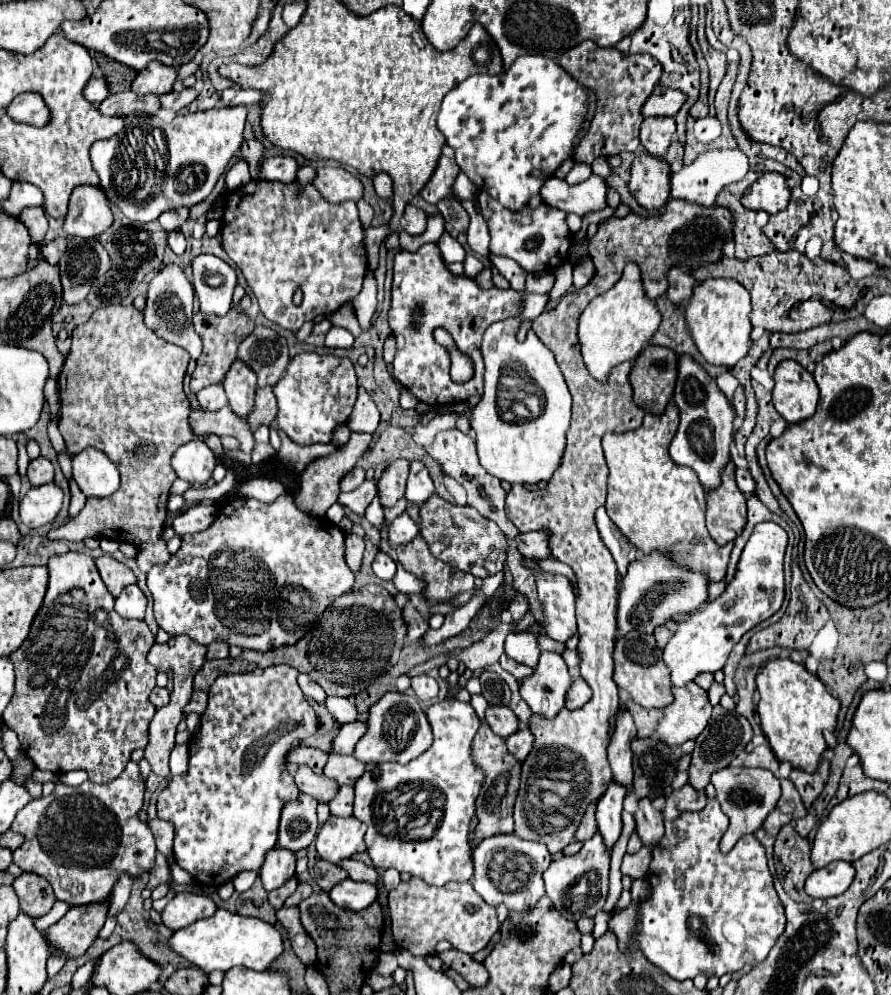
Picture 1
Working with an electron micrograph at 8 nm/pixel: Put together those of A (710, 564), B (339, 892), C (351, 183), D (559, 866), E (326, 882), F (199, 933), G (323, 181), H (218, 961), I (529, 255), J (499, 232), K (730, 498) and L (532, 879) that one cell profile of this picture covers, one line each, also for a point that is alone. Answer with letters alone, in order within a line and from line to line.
A
B
C G
D
E
F H
I J
K
L

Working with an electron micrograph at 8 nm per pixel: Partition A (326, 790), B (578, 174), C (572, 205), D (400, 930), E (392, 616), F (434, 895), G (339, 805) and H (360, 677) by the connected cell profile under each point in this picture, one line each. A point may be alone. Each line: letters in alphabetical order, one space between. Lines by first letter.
A
B
C
D F
E H
G

